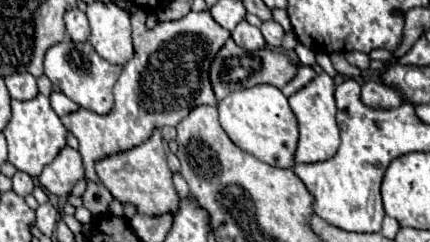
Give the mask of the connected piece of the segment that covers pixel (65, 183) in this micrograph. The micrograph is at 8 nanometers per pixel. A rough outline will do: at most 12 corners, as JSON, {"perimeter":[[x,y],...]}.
{"perimeter":[[64,146],[38,176],[56,196],[84,178],[80,152]]}

